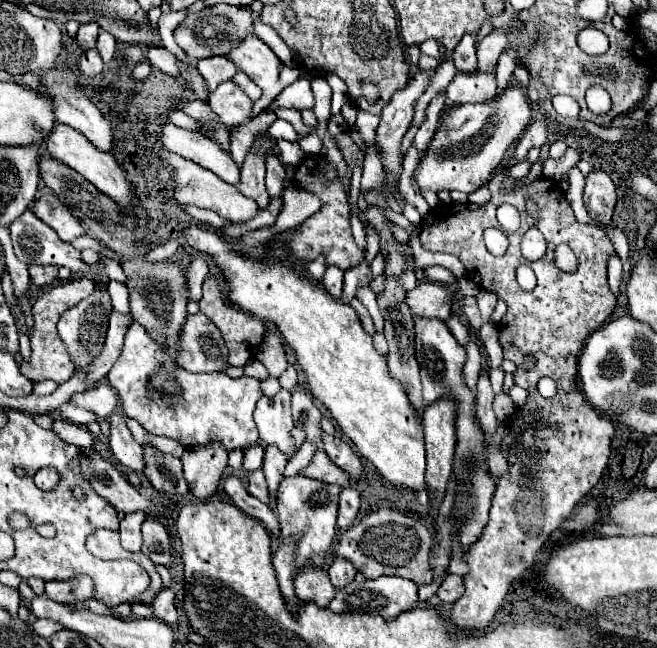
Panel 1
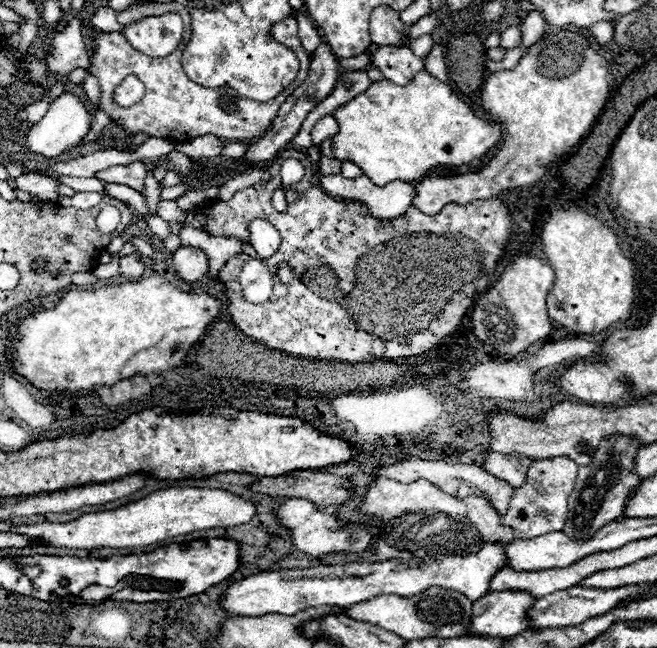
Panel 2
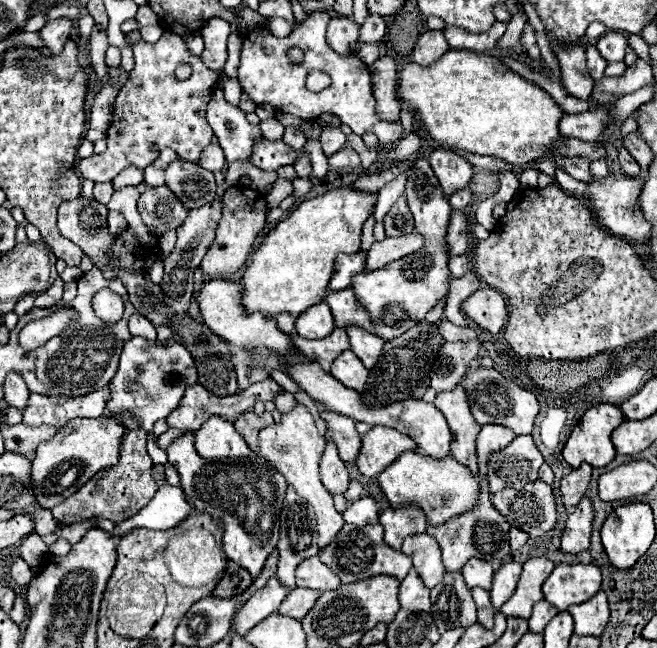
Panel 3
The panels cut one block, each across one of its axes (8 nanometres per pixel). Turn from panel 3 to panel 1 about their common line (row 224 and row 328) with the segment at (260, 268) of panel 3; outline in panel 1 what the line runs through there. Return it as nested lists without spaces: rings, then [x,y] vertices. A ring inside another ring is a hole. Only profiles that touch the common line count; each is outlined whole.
[[[188,226],[188,228],[182,228],[182,232],[188,246],[196,248],[202,254],[208,254],[214,260],[214,264],[220,268],[228,288],[226,296],[234,306],[276,324],[284,342],[296,352],[296,362],[304,370],[310,394],[330,410],[332,418],[336,420],[344,436],[348,436],[354,442],[356,450],[366,460],[370,460],[388,482],[410,488],[410,490],[426,488],[426,482],[424,482],[426,454],[424,454],[424,440],[422,440],[422,424],[418,422],[418,416],[408,402],[404,386],[400,386],[400,382],[388,374],[386,356],[380,356],[374,350],[372,338],[364,332],[354,308],[332,298],[322,288],[322,284],[308,280],[306,276],[292,270],[288,264],[258,262],[254,258],[248,258],[236,252],[212,228]]]

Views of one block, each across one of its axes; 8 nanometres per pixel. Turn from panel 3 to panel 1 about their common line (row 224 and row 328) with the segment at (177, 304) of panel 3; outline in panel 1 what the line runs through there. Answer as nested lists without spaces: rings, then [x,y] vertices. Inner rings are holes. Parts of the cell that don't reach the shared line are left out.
[[[188,314],[180,332],[176,364],[188,372],[222,372],[228,366],[228,350],[222,340],[220,330],[204,314]]]

